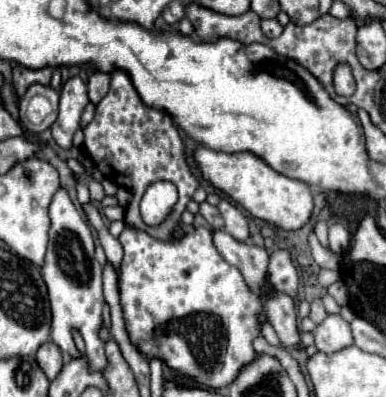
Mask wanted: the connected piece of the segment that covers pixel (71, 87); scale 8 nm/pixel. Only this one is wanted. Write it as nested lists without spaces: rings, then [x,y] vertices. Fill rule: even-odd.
[[[72,77],[62,85],[60,91],[60,109],[58,119],[52,125],[52,137],[62,149],[72,147],[72,137],[80,127],[82,109],[88,103],[86,83],[80,77]]]

